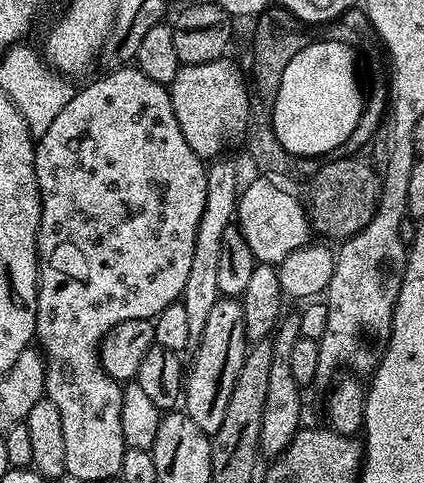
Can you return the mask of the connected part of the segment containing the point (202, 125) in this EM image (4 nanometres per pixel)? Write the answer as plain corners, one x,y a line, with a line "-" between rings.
229,58
182,66
169,88
169,97
179,130
183,130
183,138
187,138
187,146
206,162
212,161
232,136
250,127
247,80
241,77
240,70

